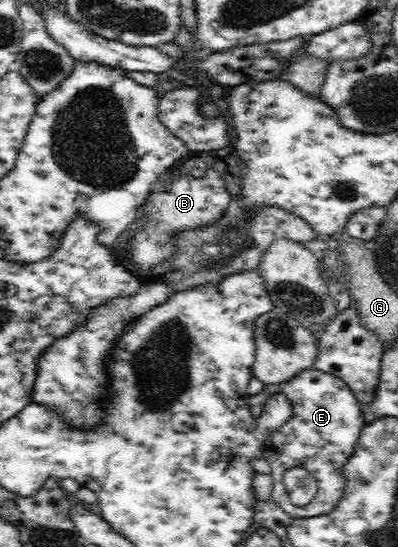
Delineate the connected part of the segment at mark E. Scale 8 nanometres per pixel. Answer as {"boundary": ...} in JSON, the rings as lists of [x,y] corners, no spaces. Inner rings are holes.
{"boundary":[[[314,367],[300,372],[300,375],[284,384],[265,385],[260,393],[249,397],[247,403],[254,417],[260,416],[264,402],[274,394],[284,394],[286,398],[290,398],[292,416],[286,423],[280,425],[280,429],[272,432],[263,443],[263,457],[271,466],[272,500],[293,519],[306,519],[328,514],[338,506],[344,496],[346,477],[342,473],[342,468],[354,454],[362,428],[368,422],[368,419],[364,419],[362,405],[344,380],[338,376],[321,372]],[[295,466],[305,468],[316,478],[318,490],[312,501],[305,506],[292,504],[288,498],[288,491],[282,483],[284,472]]]}

